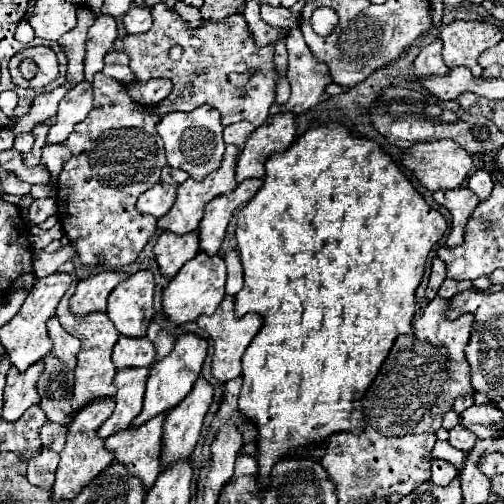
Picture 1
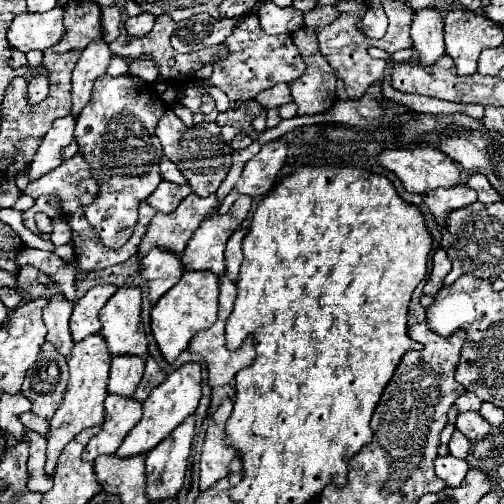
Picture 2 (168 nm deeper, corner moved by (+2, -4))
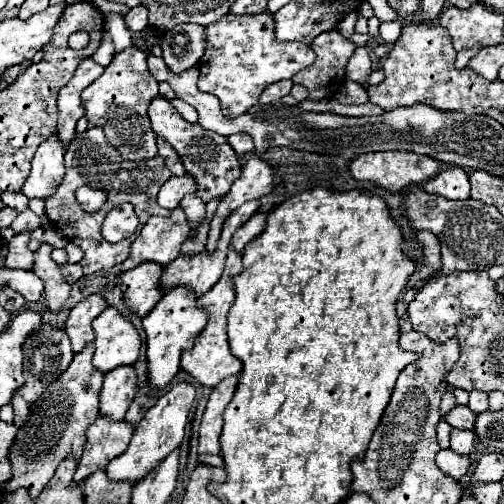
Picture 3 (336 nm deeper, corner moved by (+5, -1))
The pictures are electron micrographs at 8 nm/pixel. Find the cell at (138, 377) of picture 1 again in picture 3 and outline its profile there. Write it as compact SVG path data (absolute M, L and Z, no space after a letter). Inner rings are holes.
M99 415L87 429L87 443L75 471L75 481L87 479L97 467L105 467L113 457L121 455L131 435L133 425L125 419L113 421L107 415Z

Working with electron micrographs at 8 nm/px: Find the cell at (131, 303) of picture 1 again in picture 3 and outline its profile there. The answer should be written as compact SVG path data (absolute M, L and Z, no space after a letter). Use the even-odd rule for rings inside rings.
M107 307L93 319L95 357L93 365L107 373L119 365L133 365L139 357L141 337L133 323L121 315L119 309Z

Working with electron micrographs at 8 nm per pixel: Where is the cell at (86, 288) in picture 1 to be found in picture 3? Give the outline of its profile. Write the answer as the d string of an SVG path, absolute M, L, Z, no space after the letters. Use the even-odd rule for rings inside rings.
M93 293L89 297L85 297L83 301L79 301L71 311L69 317L65 321L65 331L71 339L71 347L73 351L81 351L89 341L93 341L95 333L91 327L91 321L107 307L107 301L99 295Z

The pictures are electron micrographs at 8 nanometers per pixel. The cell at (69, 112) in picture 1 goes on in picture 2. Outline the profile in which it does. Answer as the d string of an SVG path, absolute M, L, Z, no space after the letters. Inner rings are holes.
M70 114L64 118L58 118L52 124L52 128L44 136L44 140L30 164L30 170L28 170L30 182L38 180L46 172L50 172L62 164L62 150L74 140L74 124L76 124L76 118Z

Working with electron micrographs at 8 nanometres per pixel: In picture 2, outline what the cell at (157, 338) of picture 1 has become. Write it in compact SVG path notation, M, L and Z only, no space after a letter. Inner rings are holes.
M146 358L146 372L144 372L144 378L142 382L138 384L138 390L136 390L136 400L138 402L144 402L148 392L152 392L152 388L156 388L156 384L160 384L164 380L164 372L160 370L158 362L154 362L154 358Z

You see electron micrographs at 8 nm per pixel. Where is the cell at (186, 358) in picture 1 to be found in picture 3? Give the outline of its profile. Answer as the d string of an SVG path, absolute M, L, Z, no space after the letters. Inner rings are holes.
M187 381L177 383L171 391L161 395L157 399L157 403L145 411L143 419L135 427L135 433L133 433L131 443L125 449L125 453L121 457L115 457L113 461L109 461L109 465L105 467L107 475L115 481L127 479L131 483L137 483L141 477L145 477L145 473L155 469L165 455L169 455L175 447L181 445L181 439L185 435L183 433L185 423L187 423L191 407L193 407L193 401L195 401L195 387L189 385Z

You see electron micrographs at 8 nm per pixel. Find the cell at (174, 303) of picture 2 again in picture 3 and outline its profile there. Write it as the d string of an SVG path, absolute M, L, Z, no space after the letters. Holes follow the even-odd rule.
M177 285L163 293L161 301L153 307L149 315L143 317L143 329L147 333L147 365L149 365L149 383L153 387L165 387L175 373L179 371L179 361L183 349L191 349L197 335L207 325L209 313L197 305L199 297L193 289Z

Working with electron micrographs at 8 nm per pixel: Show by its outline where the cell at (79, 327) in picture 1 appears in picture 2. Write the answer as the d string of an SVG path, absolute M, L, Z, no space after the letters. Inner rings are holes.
M100 334L88 336L86 340L78 342L70 356L68 356L68 366L70 366L70 378L68 378L68 386L66 386L66 394L62 404L58 406L56 414L52 416L50 430L46 434L48 440L48 448L46 448L46 466L44 472L48 476L54 474L56 462L60 452L64 450L64 446L76 436L80 434L84 428L92 428L92 426L100 426L104 420L104 398L106 398L106 382L108 382L108 374L110 374L110 352L106 350L104 338Z

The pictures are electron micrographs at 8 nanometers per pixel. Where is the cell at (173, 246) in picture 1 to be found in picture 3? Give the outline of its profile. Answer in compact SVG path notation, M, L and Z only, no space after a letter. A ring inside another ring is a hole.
M147 261L143 265L137 265L135 269L121 273L121 289L125 293L125 301L133 313L139 317L147 315L157 301L163 295L163 289L159 285L163 267Z

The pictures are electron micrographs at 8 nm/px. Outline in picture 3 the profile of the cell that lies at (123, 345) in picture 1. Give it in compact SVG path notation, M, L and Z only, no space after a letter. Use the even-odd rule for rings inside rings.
M121 365L105 375L101 389L101 413L111 419L123 419L137 391L137 371L133 365Z

